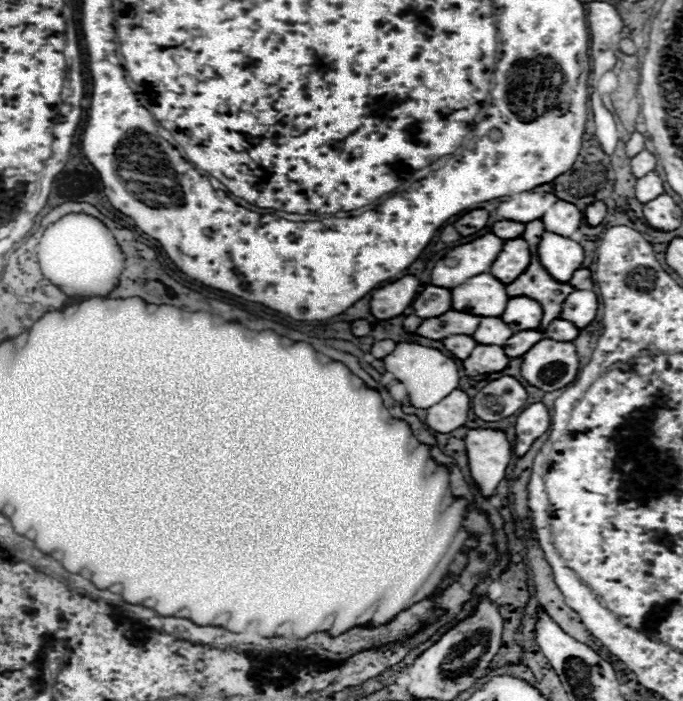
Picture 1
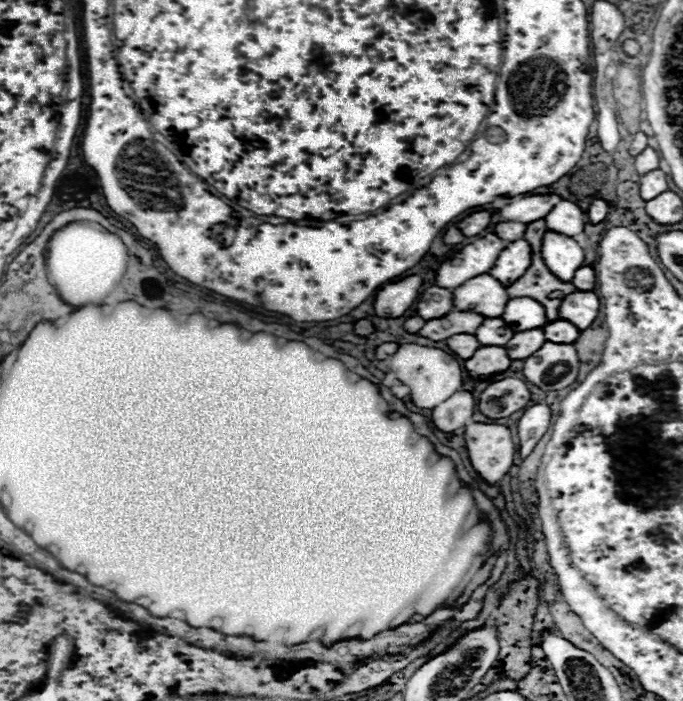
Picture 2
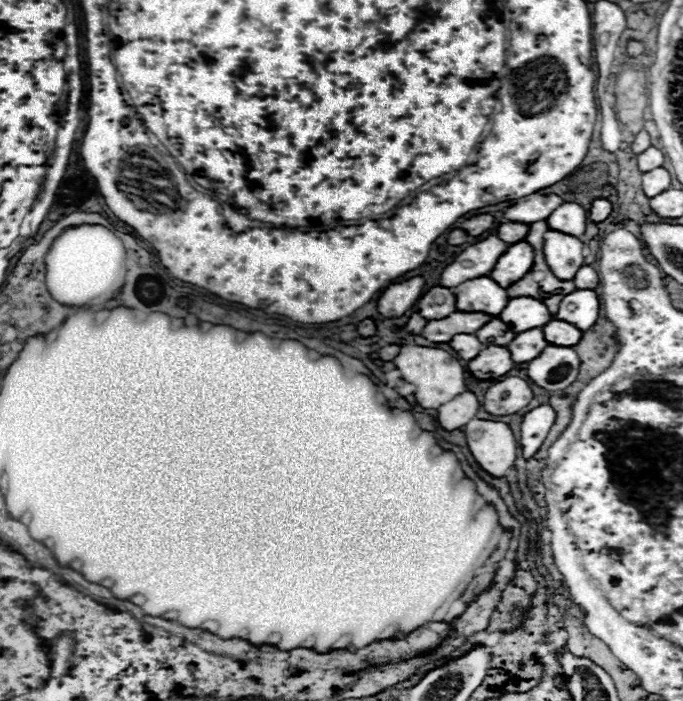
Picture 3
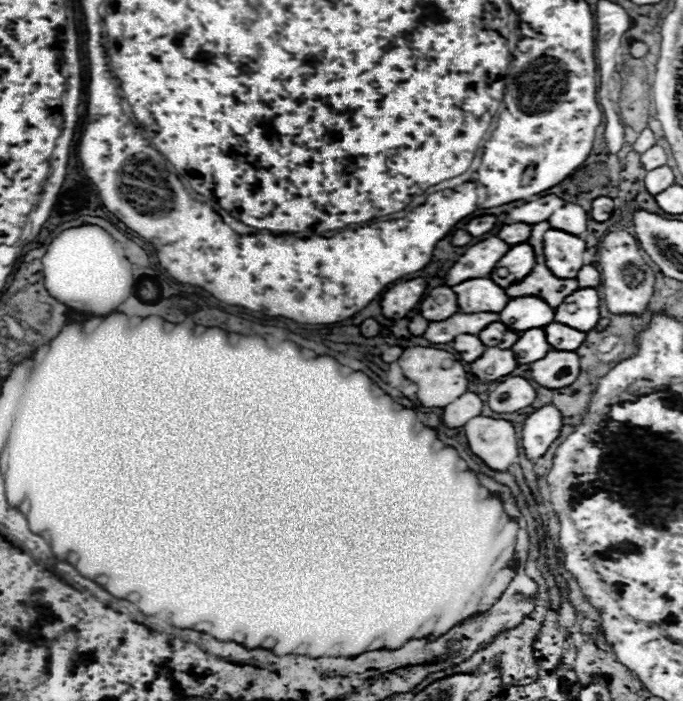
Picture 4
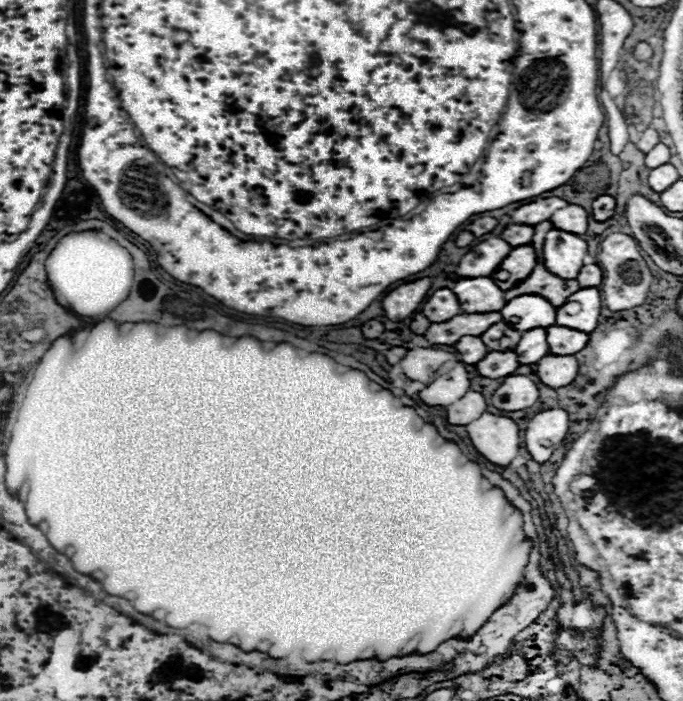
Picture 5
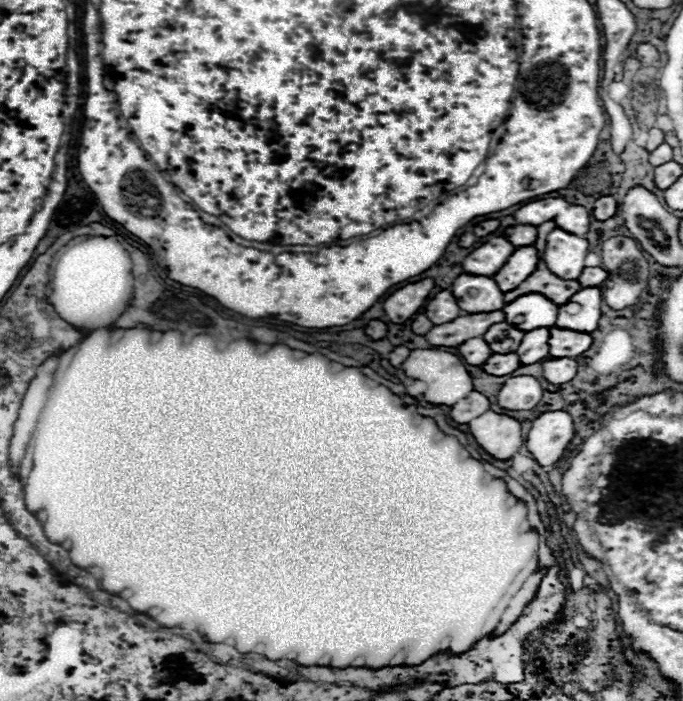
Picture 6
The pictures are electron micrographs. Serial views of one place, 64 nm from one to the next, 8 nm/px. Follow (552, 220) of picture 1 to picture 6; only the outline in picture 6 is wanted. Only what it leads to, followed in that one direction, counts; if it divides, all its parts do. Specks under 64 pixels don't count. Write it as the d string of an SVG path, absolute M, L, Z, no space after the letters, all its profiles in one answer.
M570 204L564 212L560 212L554 218L554 222L558 224L558 228L562 228L566 232L584 236L588 232L588 228L590 228L590 212L586 208L580 208L580 206Z

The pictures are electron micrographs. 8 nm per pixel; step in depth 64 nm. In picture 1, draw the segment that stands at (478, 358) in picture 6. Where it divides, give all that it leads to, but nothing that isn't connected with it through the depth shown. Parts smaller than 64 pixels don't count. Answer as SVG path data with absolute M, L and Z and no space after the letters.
M456 334L456 336L448 336L446 340L442 340L444 348L448 352L452 352L456 358L464 360L466 356L470 356L472 348L476 348L476 340L472 336L464 336L464 334Z

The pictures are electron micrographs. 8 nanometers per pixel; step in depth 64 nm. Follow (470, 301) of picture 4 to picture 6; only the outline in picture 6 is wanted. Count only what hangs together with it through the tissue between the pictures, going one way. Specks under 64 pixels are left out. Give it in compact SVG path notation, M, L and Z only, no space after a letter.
M460 274L452 284L456 302L466 312L492 312L492 308L504 308L504 292L488 276Z

